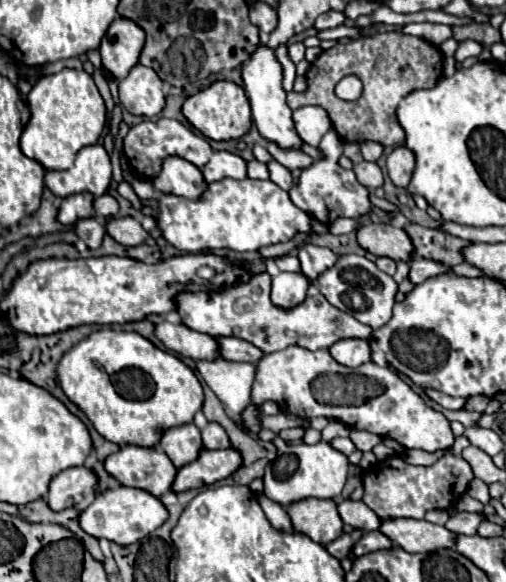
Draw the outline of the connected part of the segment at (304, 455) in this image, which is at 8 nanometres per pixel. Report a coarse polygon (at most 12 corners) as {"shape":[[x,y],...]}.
{"shape":[[329,443],[289,445],[263,475],[263,495],[339,499],[349,461]]}

